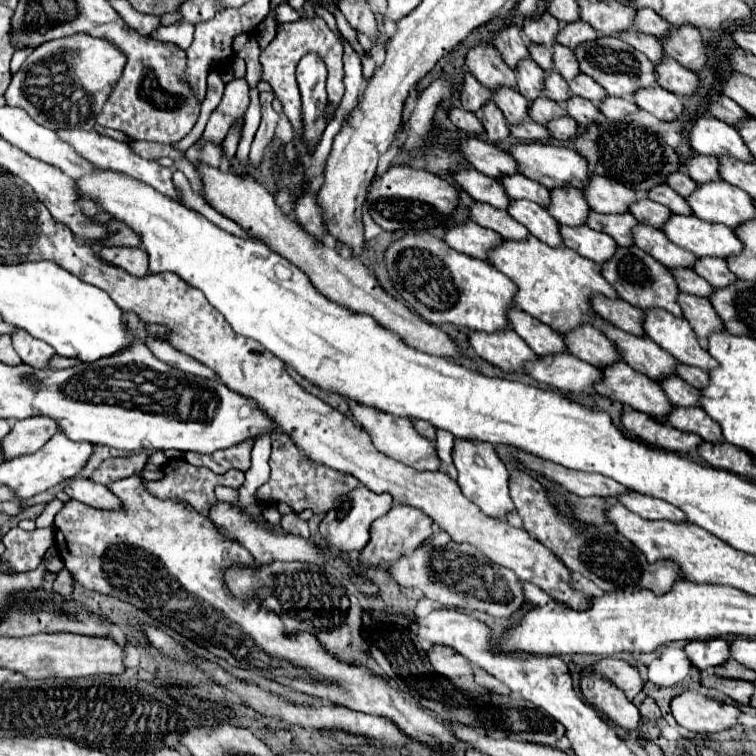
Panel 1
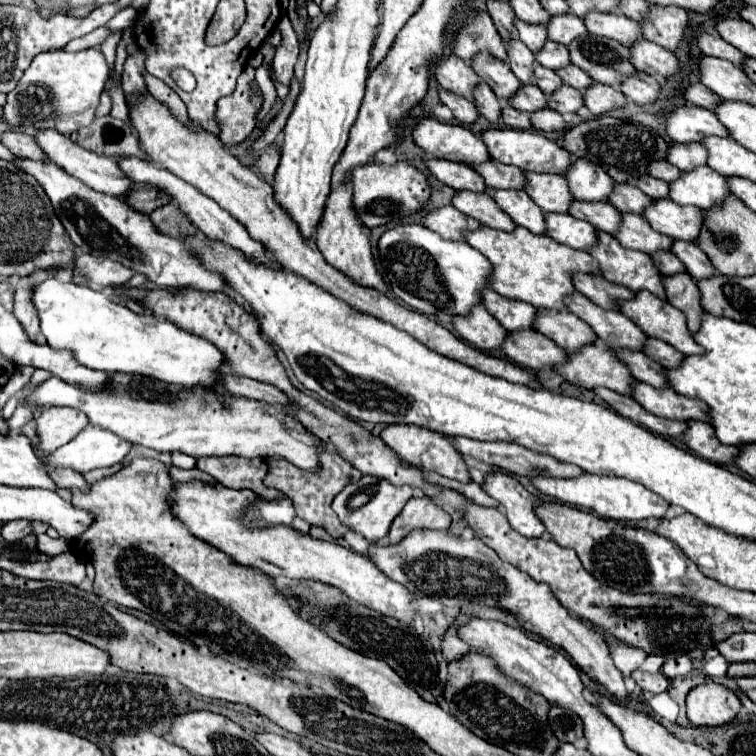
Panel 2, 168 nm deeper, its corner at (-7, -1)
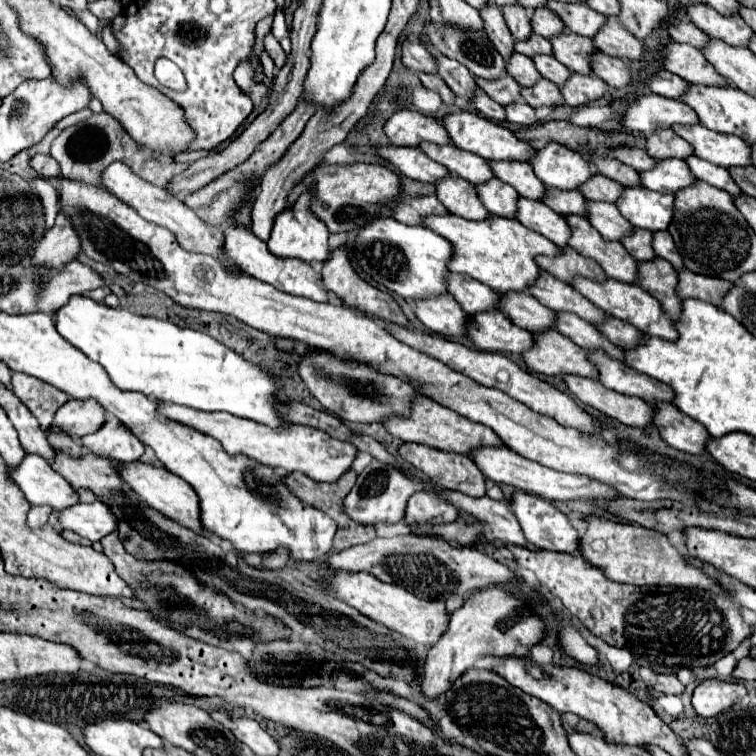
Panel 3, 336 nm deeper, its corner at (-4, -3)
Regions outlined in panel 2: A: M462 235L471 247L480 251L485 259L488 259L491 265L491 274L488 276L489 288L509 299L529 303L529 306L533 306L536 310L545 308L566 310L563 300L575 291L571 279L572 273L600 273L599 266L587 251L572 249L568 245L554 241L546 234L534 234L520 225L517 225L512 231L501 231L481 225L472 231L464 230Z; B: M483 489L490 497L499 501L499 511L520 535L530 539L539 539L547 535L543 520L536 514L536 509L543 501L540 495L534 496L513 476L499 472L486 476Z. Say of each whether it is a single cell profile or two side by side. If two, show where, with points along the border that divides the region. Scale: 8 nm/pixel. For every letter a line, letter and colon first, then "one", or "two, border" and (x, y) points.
A: one
B: one

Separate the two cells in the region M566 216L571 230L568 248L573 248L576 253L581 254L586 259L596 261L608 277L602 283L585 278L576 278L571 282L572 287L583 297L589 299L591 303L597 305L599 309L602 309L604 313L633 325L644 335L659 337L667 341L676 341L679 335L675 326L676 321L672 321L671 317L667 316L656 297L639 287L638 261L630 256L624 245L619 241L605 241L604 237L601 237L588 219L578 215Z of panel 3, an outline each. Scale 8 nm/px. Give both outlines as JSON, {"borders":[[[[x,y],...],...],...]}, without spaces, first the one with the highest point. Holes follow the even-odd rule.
{"borders":[[[[566,215],[571,234],[568,248],[593,259],[605,275],[621,283],[638,284],[638,261],[634,260],[619,241],[605,241],[588,219],[578,215]]],[[[576,278],[571,282],[571,285],[583,297],[589,299],[599,309],[602,309],[604,313],[609,314],[610,317],[621,319],[624,323],[633,325],[637,330],[642,331],[644,335],[659,337],[667,341],[676,341],[678,339],[679,332],[677,332],[675,326],[676,321],[672,321],[671,317],[667,316],[656,297],[639,287],[638,284],[621,283],[621,281],[611,278],[602,283],[585,278]]]]}

